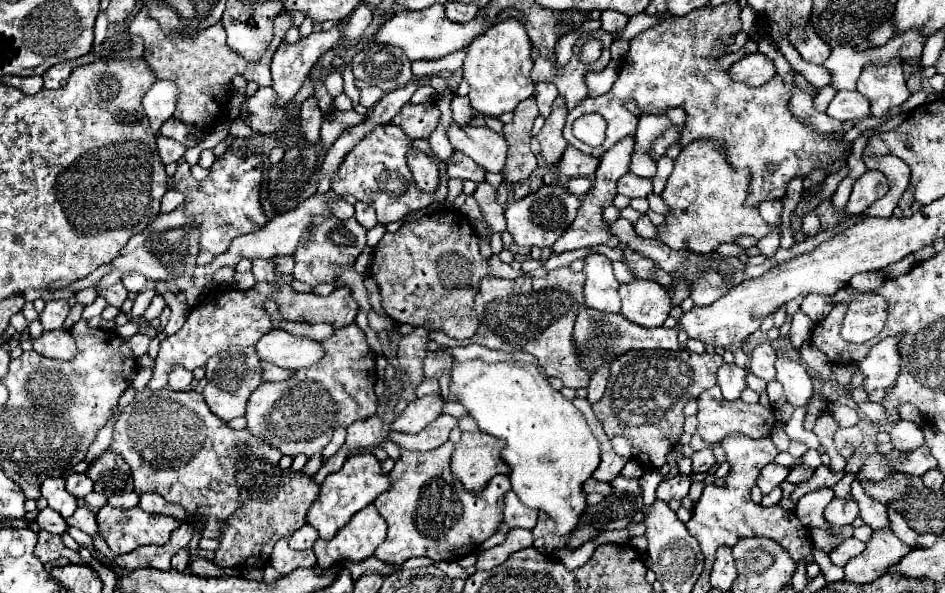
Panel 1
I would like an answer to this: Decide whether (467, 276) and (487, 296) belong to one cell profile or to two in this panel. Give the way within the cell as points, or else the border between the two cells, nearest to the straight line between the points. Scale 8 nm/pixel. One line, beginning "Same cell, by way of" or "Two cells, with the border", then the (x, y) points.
Two cells, with the border (474, 334), (479, 327), (479, 321), (474, 311), (474, 297), (476, 296), (477, 288), (479, 288), (480, 279), (483, 279), (485, 276), (491, 276)

